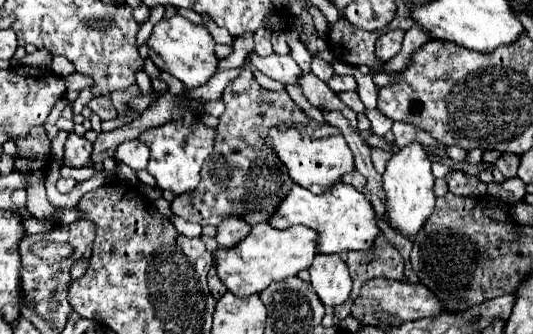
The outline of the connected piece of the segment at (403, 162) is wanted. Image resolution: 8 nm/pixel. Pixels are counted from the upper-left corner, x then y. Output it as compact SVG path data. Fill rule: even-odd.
M410 143L402 147L396 155L390 157L386 171L384 171L384 193L386 193L386 211L384 221L402 237L414 239L414 235L420 231L420 227L426 223L426 219L434 211L434 175L432 175L432 163L428 159L426 147L420 143Z

